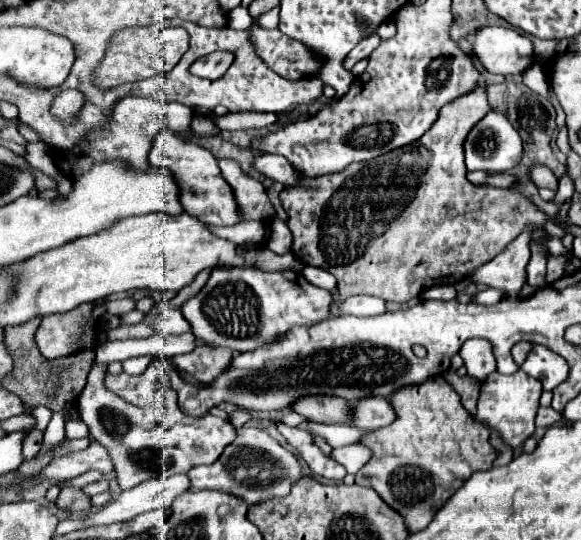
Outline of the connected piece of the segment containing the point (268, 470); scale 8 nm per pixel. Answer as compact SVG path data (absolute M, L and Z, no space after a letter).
M245 427L237 431L237 439L223 451L221 459L213 465L195 467L189 471L189 479L193 483L193 491L201 489L217 489L217 491L237 491L241 499L249 499L251 503L259 503L261 499L273 499L277 495L287 495L293 479L301 477L299 461L293 453L283 449L269 435L245 435Z

